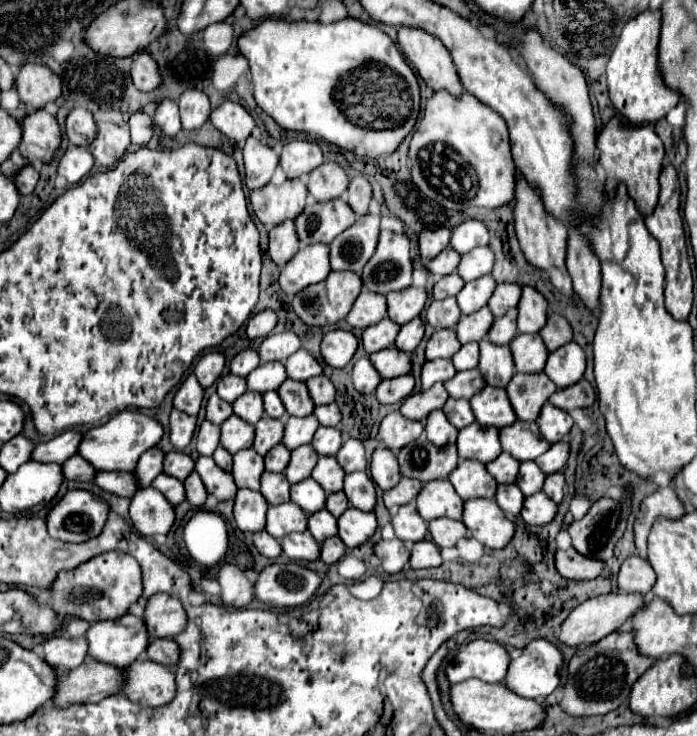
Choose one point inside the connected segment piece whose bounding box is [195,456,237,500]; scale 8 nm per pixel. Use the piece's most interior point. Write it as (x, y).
(219, 483)

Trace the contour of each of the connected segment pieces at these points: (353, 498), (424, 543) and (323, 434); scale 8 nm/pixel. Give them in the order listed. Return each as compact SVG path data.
M353 472L353 474L347 474L343 492L347 494L349 504L353 508L369 512L369 510L375 510L375 502L377 502L377 490L375 488L377 486L369 478L367 472Z
M421 540L421 542L415 542L413 546L413 552L411 552L411 568L435 568L435 566L441 566L441 554L439 554L439 548L431 542L431 540Z
M319 426L319 430L315 432L315 438L313 438L311 446L315 448L315 452L319 456L335 456L339 452L339 448L343 446L341 430L339 428Z

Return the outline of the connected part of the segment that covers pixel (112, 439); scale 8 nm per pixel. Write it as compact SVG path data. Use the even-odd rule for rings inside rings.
M121 410L117 412L109 422L91 428L83 442L79 444L79 454L89 460L97 470L135 470L137 460L143 452L147 452L149 448L157 446L159 440L163 438L163 426L161 422L157 422L151 416L145 416L141 412L133 412L133 410Z

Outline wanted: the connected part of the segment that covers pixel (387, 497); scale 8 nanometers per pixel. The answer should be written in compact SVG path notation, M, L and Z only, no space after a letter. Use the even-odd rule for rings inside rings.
M403 478L403 480L399 482L399 486L387 490L387 492L383 494L385 506L391 508L391 506L395 506L395 504L401 506L401 504L411 504L411 502L415 502L415 498L417 498L417 494L421 492L421 488L423 488L423 482L413 480L413 478Z

